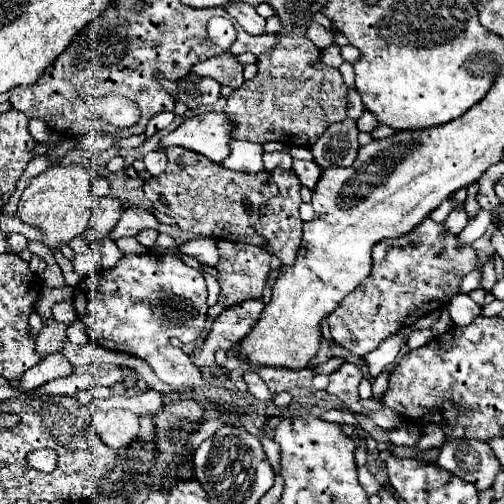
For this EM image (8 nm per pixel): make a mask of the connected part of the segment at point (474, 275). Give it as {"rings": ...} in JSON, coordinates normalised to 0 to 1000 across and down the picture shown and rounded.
{"rings":[[[948,534],[935,538],[927,548],[919,550],[911,579],[931,583],[937,575],[952,569],[956,544]]]}

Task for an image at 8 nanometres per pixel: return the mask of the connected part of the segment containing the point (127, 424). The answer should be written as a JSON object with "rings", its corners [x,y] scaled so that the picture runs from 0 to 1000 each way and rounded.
{"rings":[[[192,813],[185,845],[216,889],[244,889],[276,861],[276,829],[256,813]]]}

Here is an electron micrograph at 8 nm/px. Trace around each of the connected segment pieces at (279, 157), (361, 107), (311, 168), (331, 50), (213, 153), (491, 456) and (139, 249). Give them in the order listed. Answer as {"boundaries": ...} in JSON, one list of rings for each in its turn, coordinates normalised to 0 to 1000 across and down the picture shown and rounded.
{"boundaries":[[[[526,302],[522,306],[522,325],[526,325],[530,341],[538,341],[542,333],[577,337],[577,321],[581,321],[581,313],[573,310],[573,302]]],[[[692,179],[692,190],[688,190],[688,230],[696,238],[712,238],[716,226],[724,222],[724,206],[716,202],[716,190],[708,179]]],[[[585,317],[581,321],[581,341],[589,345],[589,353],[597,357],[601,369],[621,373],[637,349],[637,329],[629,329],[621,317]]],[[[655,91],[641,101],[637,115],[639,123],[645,129],[673,135],[683,123],[673,91]]],[[[407,222],[371,234],[351,258],[331,266],[315,290],[323,298],[335,290],[375,294],[423,321],[438,321],[446,310],[454,310],[458,258],[462,242],[442,222]]],[[[887,873],[875,885],[867,921],[911,948],[938,956],[950,976],[978,964],[994,929],[982,897],[954,873]]],[[[236,472],[228,476],[232,492],[244,500],[244,504],[284,504],[284,500],[296,500],[284,484],[276,484],[268,472]]]]}

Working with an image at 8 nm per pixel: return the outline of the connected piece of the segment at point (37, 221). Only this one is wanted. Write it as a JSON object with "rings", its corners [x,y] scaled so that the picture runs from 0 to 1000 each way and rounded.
{"rings":[[[105,325],[85,345],[62,353],[58,369],[42,385],[34,429],[54,444],[77,448],[85,456],[89,484],[97,492],[113,492],[117,484],[137,480],[173,452],[185,429],[185,413],[192,413],[192,405],[196,401],[181,385],[181,345],[173,329]]]}

